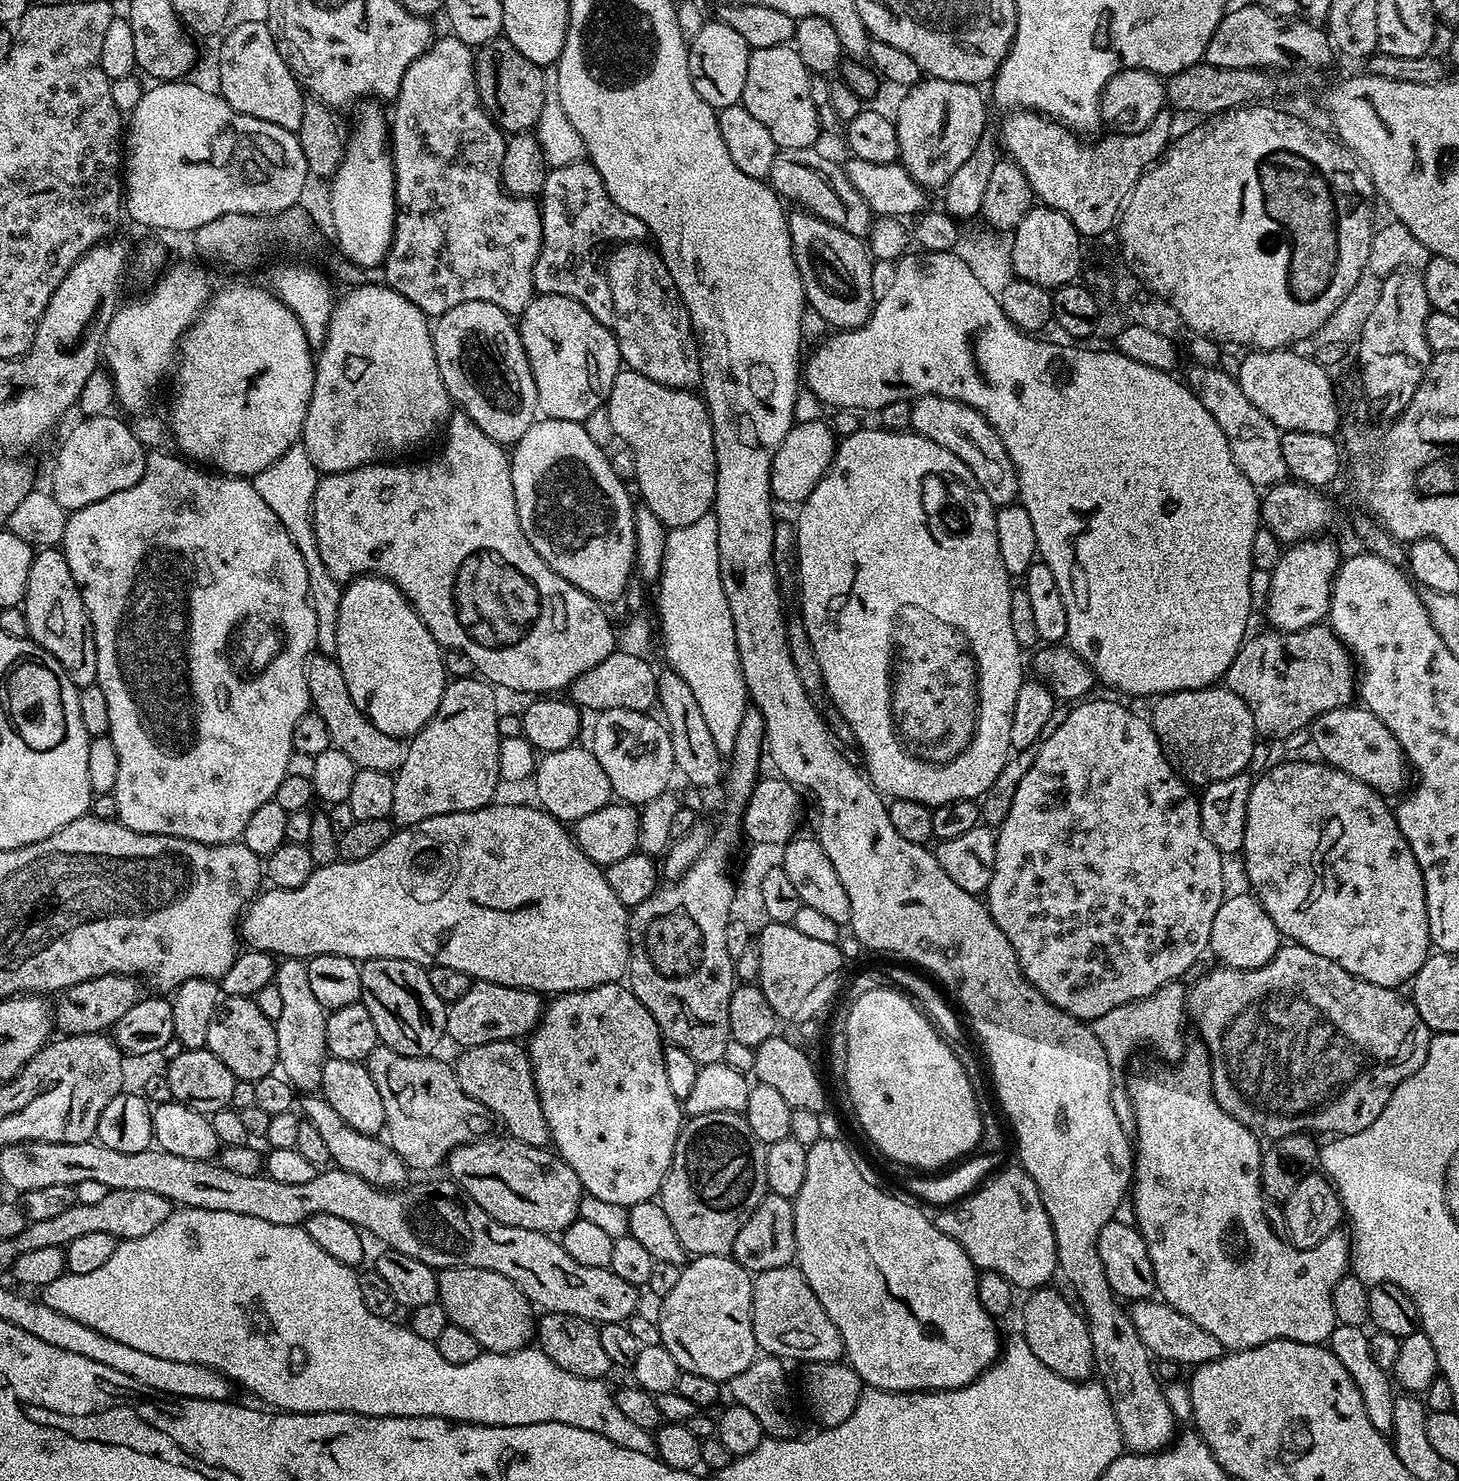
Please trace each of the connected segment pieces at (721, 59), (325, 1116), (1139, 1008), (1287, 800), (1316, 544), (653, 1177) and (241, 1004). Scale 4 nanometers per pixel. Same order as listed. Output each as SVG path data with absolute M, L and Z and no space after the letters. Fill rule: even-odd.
M718 18L704 23L698 36L688 44L688 65L694 90L698 90L698 94L711 108L719 110L743 101L749 51L746 38L742 38L742 34L738 34Z
M305 1095L301 1099L301 1106L303 1117L307 1120L307 1123L312 1124L318 1130L318 1134L325 1140L327 1150L330 1151L331 1161L341 1171L354 1173L377 1188L392 1190L401 1187L406 1182L404 1180L406 1174L408 1174L408 1167L404 1160L381 1139L366 1136L350 1127L321 1095Z
M1171 980L1166 986L1154 990L1154 994L1126 1002L1122 1006L1114 1006L1114 1010L1091 1021L1092 1033L1098 1038L1098 1042L1102 1042L1102 1050L1106 1050L1113 1069L1120 1070L1135 1048L1153 1048L1164 1062L1179 1061L1184 1055L1186 1039L1184 1040L1180 1023L1184 1016L1186 1020L1186 988L1182 985L1180 980Z
M1292 758L1289 764L1276 764L1269 772L1264 772L1259 777L1258 775L1253 779L1252 789L1250 790L1250 798L1246 806L1246 838L1244 839L1244 851L1242 859L1244 859L1244 872L1248 875L1248 884L1251 891L1254 893L1260 905L1266 910L1266 914L1270 914L1270 918L1274 922L1274 926L1278 926L1281 937L1287 938L1291 943L1301 944L1306 946L1306 950L1314 950L1314 954L1322 954L1322 958L1330 958L1330 962L1334 962L1338 966L1342 966L1342 970L1346 970L1350 974L1354 974L1358 978L1362 978L1366 982L1370 982L1374 986L1382 986L1383 988L1399 989L1400 984L1407 985L1415 976L1416 972L1425 964L1430 955L1430 945L1432 939L1430 938L1430 930L1428 929L1428 911L1426 910L1426 894L1424 893L1424 879L1422 878L1422 870L1418 866L1418 862L1414 858L1414 854L1410 850L1410 846L1406 842L1406 838L1402 834L1402 830L1396 821L1395 811L1390 807L1389 801L1380 793L1376 792L1370 786L1366 786L1362 782L1358 782L1358 778L1350 778L1350 774L1346 774L1337 768L1331 768L1330 765L1312 760L1296 760L1300 758Z
M1309 538L1285 547L1278 566L1270 573L1268 584L1268 620L1278 632L1293 632L1321 623L1332 601L1332 581L1342 563L1342 555L1325 538Z
M620 982L599 984L593 988L583 988L580 992L565 992L557 995L553 1000L556 1001L545 1007L540 1023L536 1025L535 1032L531 1033L526 1044L526 1051L532 1060L532 1073L540 1095L542 1114L548 1123L551 1143L553 1145L556 1143L555 1151L560 1159L567 1162L570 1170L574 1170L574 1174L578 1174L581 1189L589 1196L602 1198L602 1202L614 1202L625 1206L653 1199L659 1193L660 1187L664 1185L668 1168L672 1164L674 1146L682 1123L682 1102L678 1098L674 1098L674 1093L670 1090L670 1082L666 1079L665 1045L662 1043L659 1026L654 1022L650 1010L646 1010L646 1006L642 1006L642 1002L632 992L632 989Z
M224 996L214 1018L210 1022L210 1034L206 1045L222 1062L230 1066L237 1080L257 1080L273 1075L278 1064L278 1038L276 1025L262 1010L258 1010L255 999L246 996Z

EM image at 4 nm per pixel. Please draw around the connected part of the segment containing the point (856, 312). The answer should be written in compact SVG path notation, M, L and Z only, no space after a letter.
M803 210L793 211L788 217L788 229L792 235L792 252L796 255L796 265L804 283L804 298L811 311L822 314L822 318L836 330L860 328L872 313L874 295L872 296L873 257L861 237L850 234L822 218Z

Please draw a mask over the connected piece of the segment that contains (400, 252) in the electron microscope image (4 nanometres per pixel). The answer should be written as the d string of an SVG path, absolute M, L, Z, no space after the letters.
M445 34L441 40L440 37L433 39L432 45L421 56L414 58L406 74L402 74L402 86L396 95L394 107L396 109L390 112L390 147L396 175L396 225L392 231L392 244L388 248L388 257L384 259L382 265L383 283L398 294L402 294L402 298L410 298L410 302L414 302L414 306L418 306L418 310L425 312L429 318L446 314L446 310L454 310L454 306L462 306L462 302L467 300L490 302L509 316L520 317L534 295L532 271L538 262L538 254L542 246L540 206L535 199L508 195L504 190L504 183L500 181L506 136L492 121L492 117L480 101L476 89L476 61L473 49L451 34Z

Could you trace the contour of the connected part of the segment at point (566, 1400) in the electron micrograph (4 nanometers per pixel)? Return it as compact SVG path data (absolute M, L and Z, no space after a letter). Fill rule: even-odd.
M177 1207L166 1218L166 1222L162 1222L162 1226L158 1226L158 1230L150 1230L150 1234L146 1234L142 1238L134 1238L133 1240L121 1240L117 1243L114 1254L110 1254L109 1260L103 1266L98 1266L98 1270L92 1271L90 1274L74 1274L62 1275L54 1282L50 1282L42 1289L42 1299L46 1306L51 1306L53 1310L58 1310L58 1314L66 1314L66 1318L74 1318L78 1322L82 1322L86 1326L90 1326L94 1330L98 1330L102 1334L106 1334L110 1338L114 1338L118 1342L126 1342L126 1346L134 1346L134 1350L142 1350L145 1354L154 1354L154 1358L170 1358L174 1362L190 1362L191 1364L201 1364L207 1368L216 1368L224 1373L233 1385L249 1388L254 1395L260 1400L265 1400L265 1405L271 1406L276 1410L285 1412L353 1412L354 1414L362 1414L363 1416L433 1416L434 1418L442 1418L443 1420L451 1420L462 1424L486 1424L497 1428L509 1428L510 1426L526 1426L527 1424L537 1424L538 1422L562 1422L569 1424L575 1428L582 1430L594 1430L594 1434L602 1434L602 1438L610 1438L610 1442L614 1442L618 1446L626 1446L626 1450L638 1450L638 1454L642 1454L645 1458L656 1456L656 1438L655 1435L646 1430L642 1430L642 1426L634 1426L634 1422L629 1422L622 1414L622 1410L618 1410L618 1402L616 1401L613 1389L604 1385L603 1379L591 1380L590 1378L582 1378L570 1374L566 1370L562 1370L562 1366L558 1366L554 1362L550 1362L550 1358L546 1358L544 1353L536 1346L525 1346L516 1352L489 1352L481 1351L478 1358L474 1358L474 1362L466 1362L465 1364L455 1364L454 1362L446 1362L446 1358L442 1358L442 1354L438 1354L435 1343L426 1338L418 1338L418 1334L412 1332L411 1327L404 1328L397 1322L392 1320L383 1320L377 1316L372 1316L370 1310L364 1308L362 1302L362 1290L358 1290L359 1275L353 1269L348 1268L342 1262L338 1262L334 1258L330 1258L330 1254L326 1254L326 1250L322 1250L322 1246L318 1246L318 1242L314 1242L310 1238L310 1234L306 1234L306 1230L302 1226L294 1224L271 1224L270 1222L262 1222L262 1218L250 1218L246 1214L234 1214L226 1210L202 1210L201 1208Z

